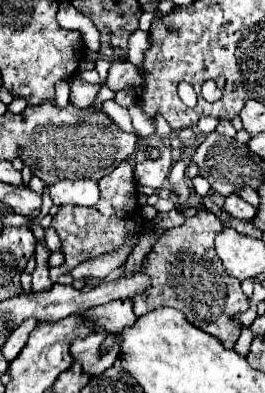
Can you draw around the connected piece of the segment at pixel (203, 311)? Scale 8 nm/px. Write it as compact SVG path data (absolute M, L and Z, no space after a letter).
M202 208L182 226L162 232L152 252L142 260L142 272L150 274L152 288L142 296L132 298L134 314L142 316L160 306L176 308L192 326L204 330L210 336L216 336L226 348L234 348L242 328L240 322L232 316L248 310L248 298L244 296L240 282L226 276L222 262L218 260L214 238L218 232L222 232L222 228L224 226L220 218Z

